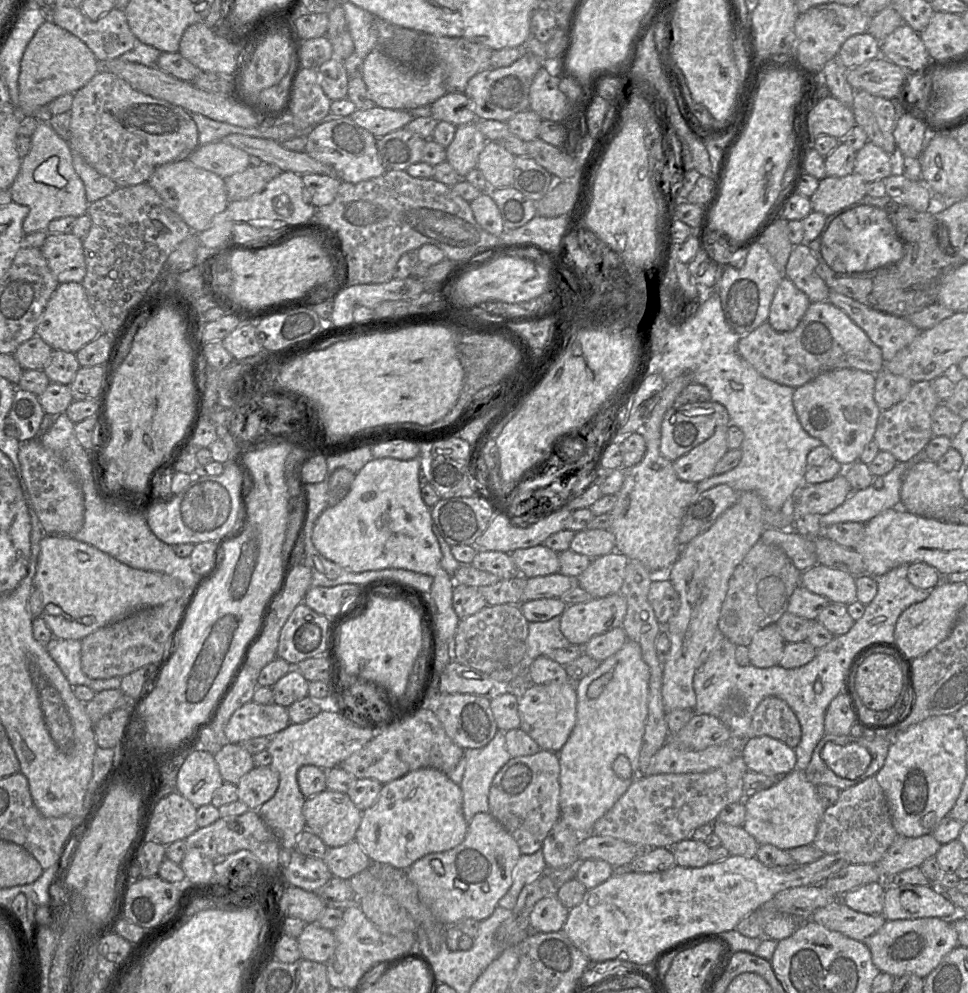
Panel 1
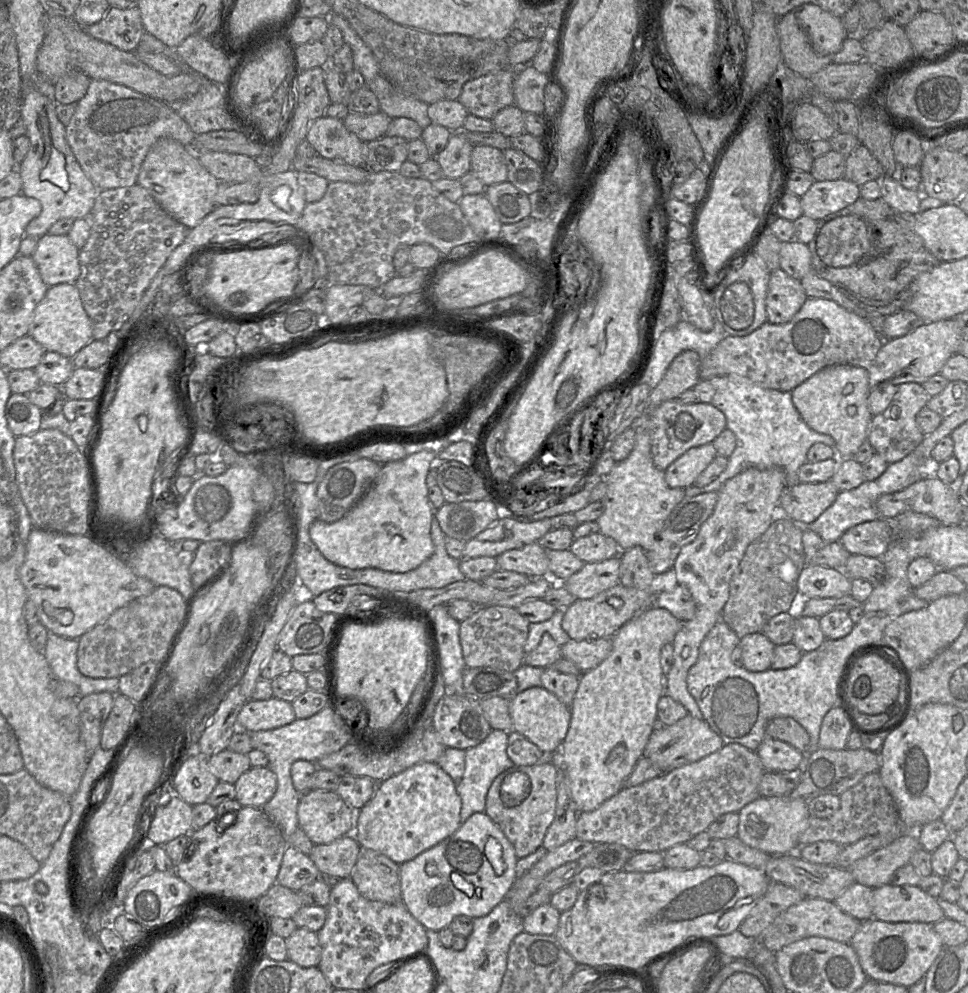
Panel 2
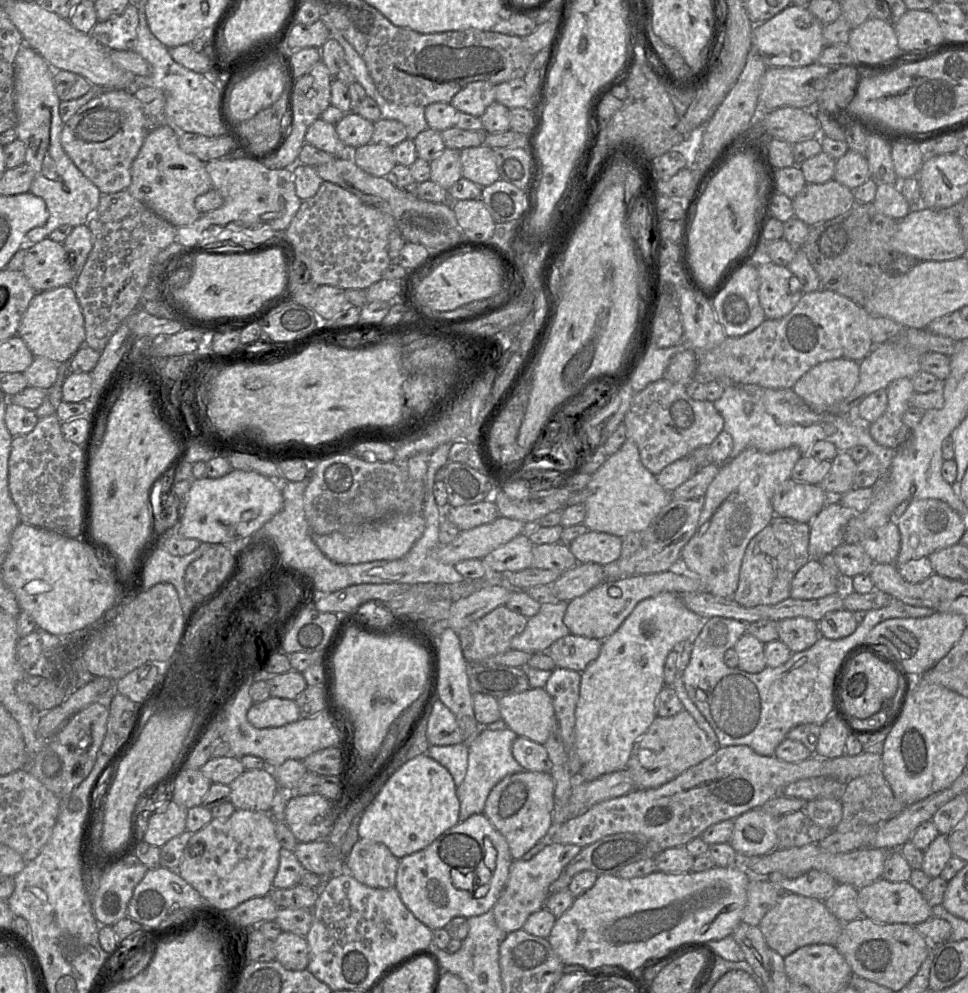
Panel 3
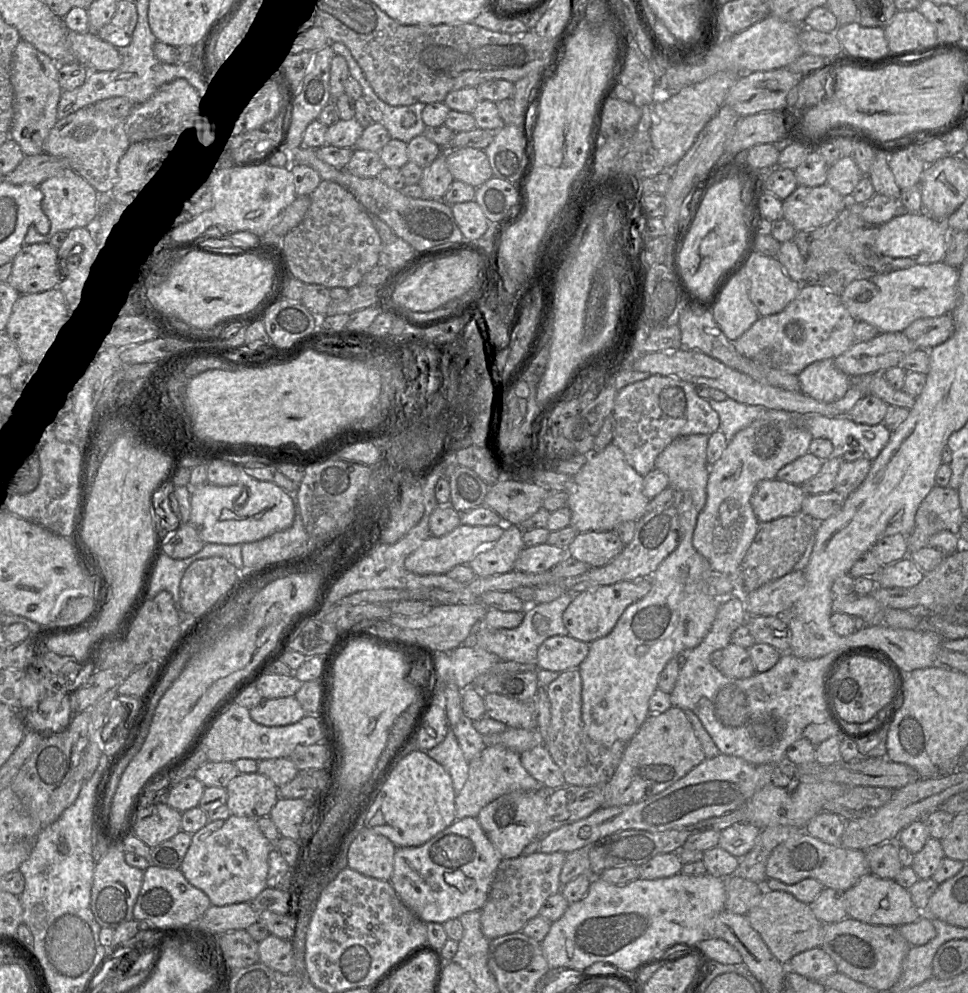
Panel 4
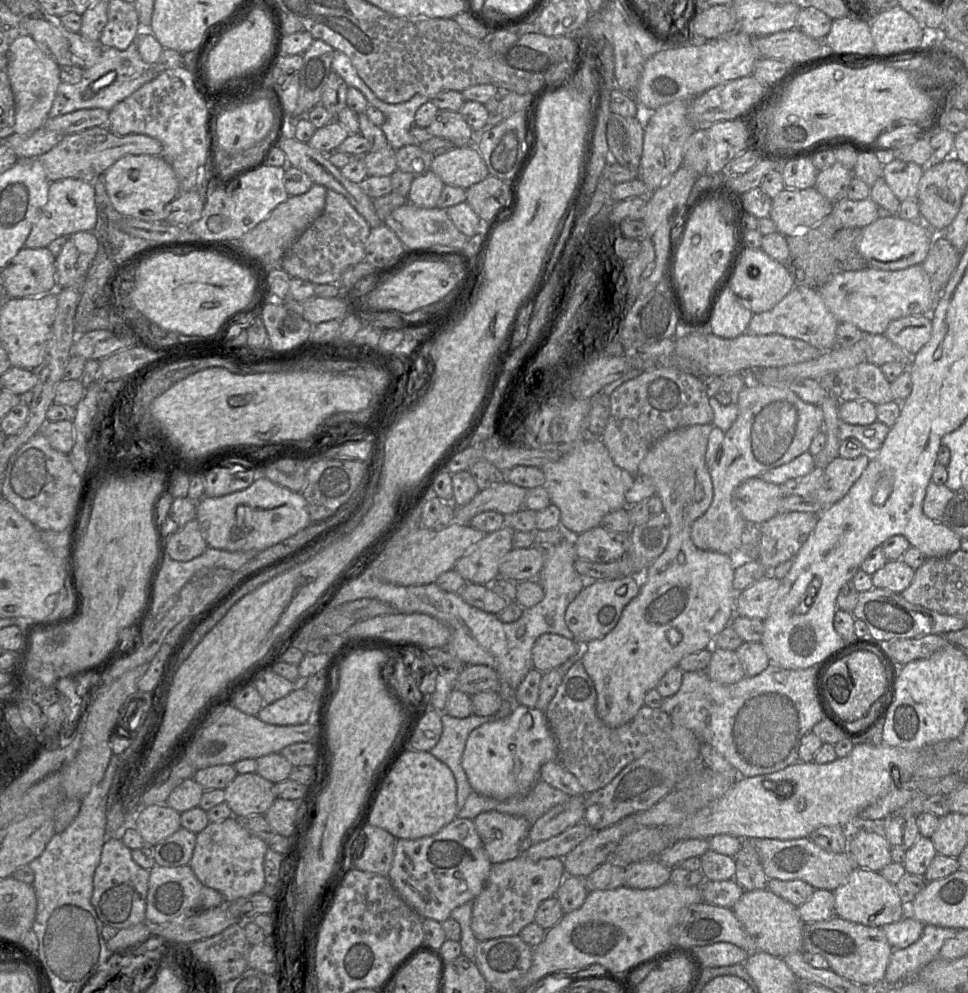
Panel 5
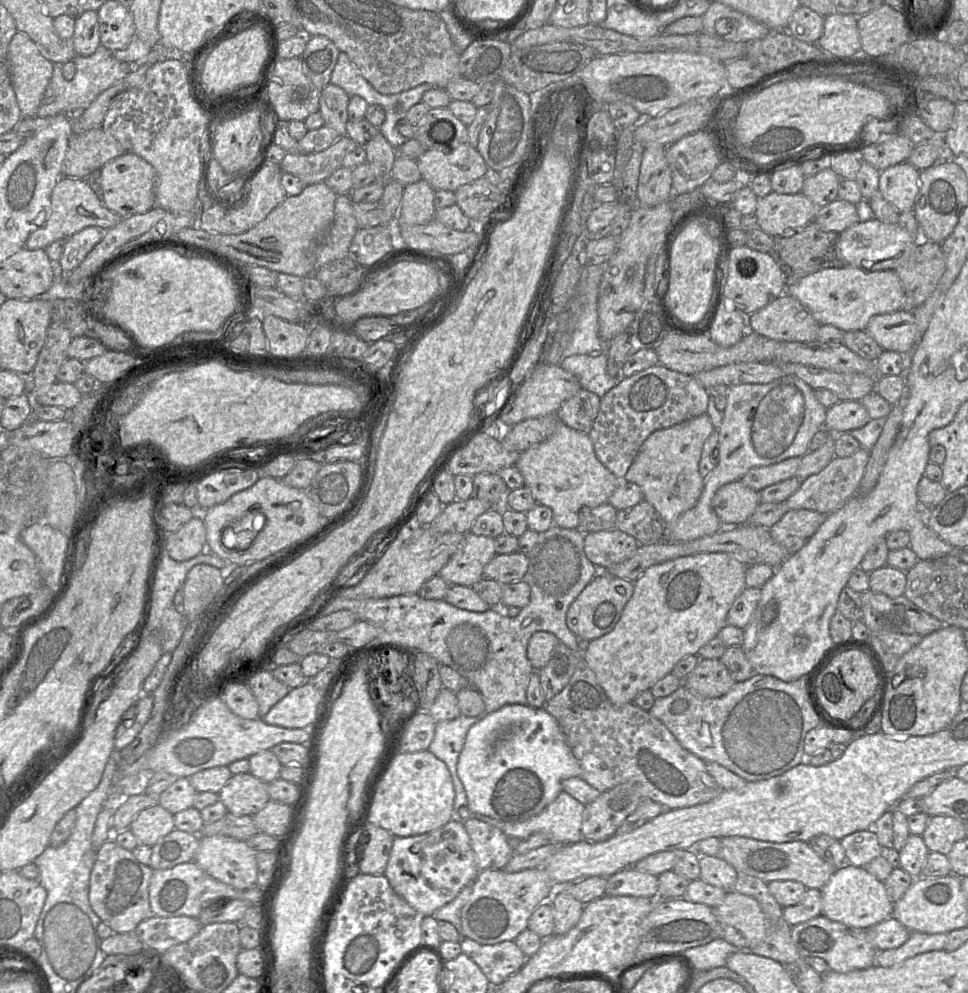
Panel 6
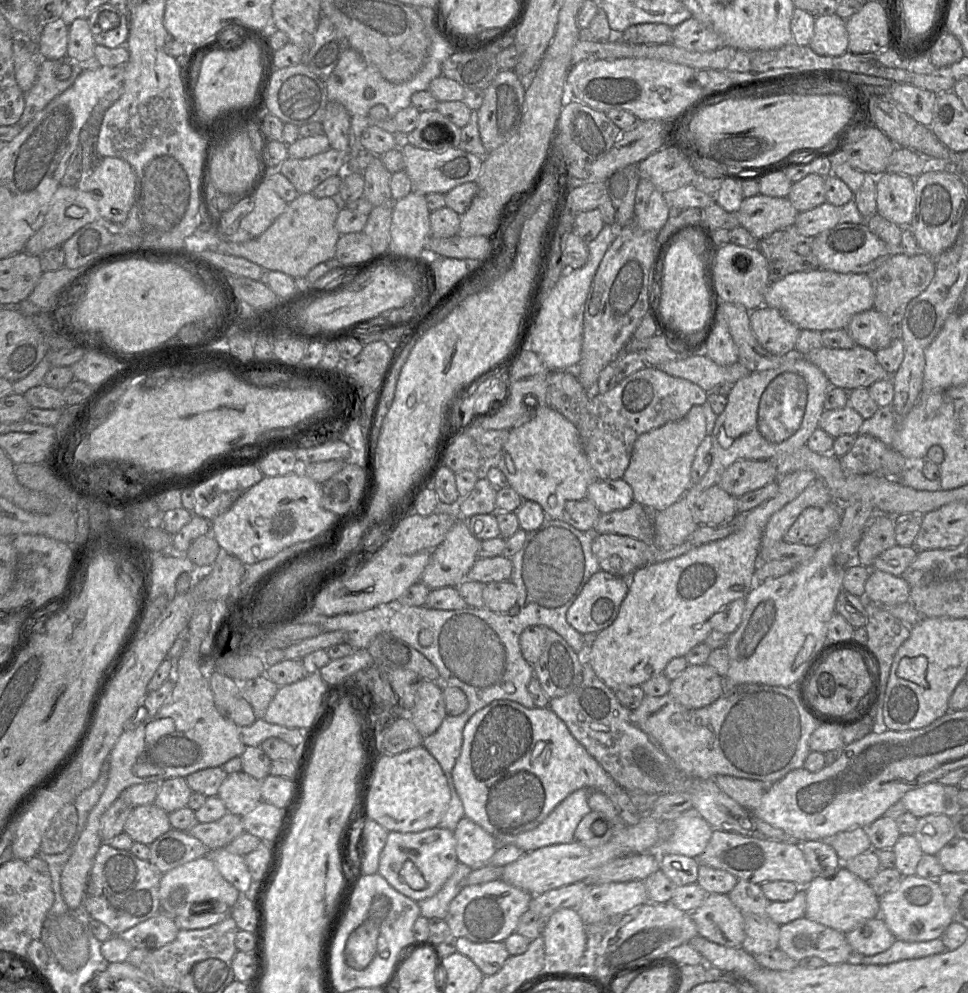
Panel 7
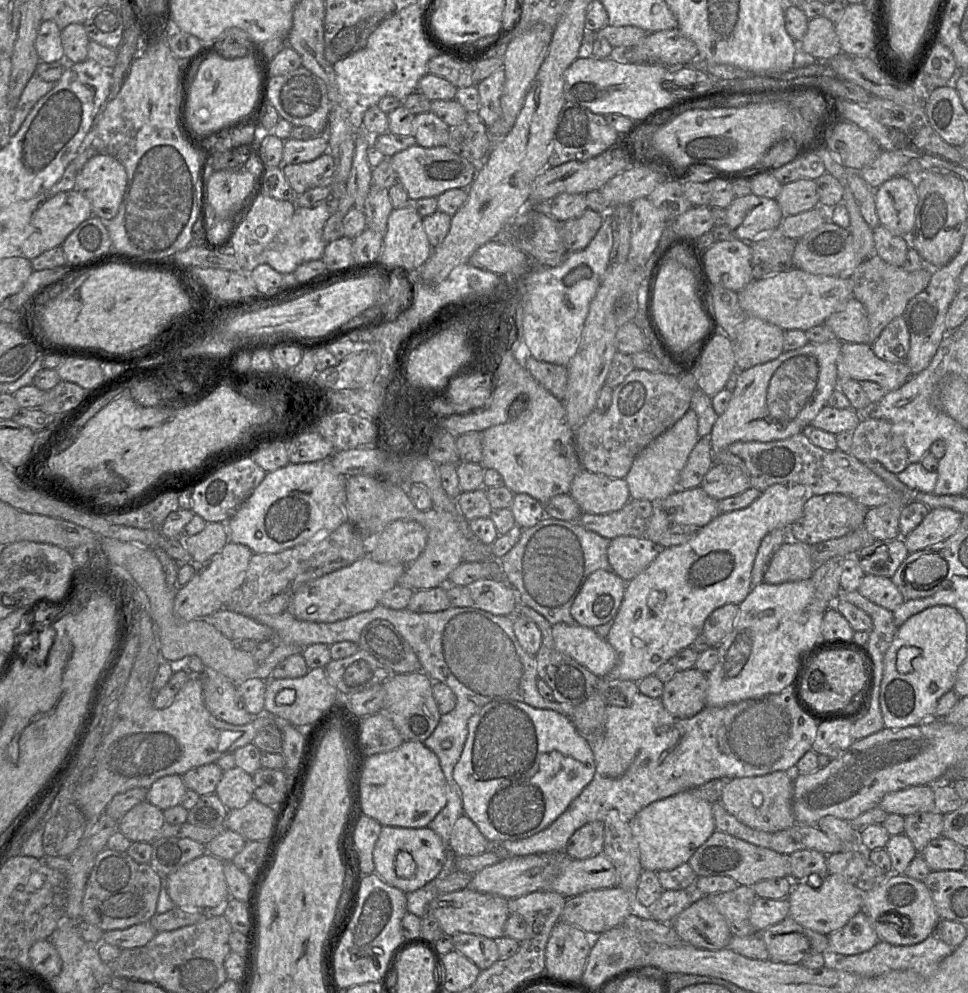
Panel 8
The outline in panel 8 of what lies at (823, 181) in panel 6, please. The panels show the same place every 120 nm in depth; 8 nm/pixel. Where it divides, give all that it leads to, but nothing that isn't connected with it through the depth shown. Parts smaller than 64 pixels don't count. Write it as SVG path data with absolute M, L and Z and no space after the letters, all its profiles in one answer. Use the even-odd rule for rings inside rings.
M800 179L782 185L775 199L784 216L796 215L819 206L815 180Z

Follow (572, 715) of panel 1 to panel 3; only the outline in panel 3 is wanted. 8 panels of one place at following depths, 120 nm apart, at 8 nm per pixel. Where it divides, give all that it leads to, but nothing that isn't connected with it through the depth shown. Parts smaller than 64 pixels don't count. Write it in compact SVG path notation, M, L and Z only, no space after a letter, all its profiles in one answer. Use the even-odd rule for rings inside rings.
M530 688L498 699L501 719L517 736L544 745L557 725L551 697L544 688Z

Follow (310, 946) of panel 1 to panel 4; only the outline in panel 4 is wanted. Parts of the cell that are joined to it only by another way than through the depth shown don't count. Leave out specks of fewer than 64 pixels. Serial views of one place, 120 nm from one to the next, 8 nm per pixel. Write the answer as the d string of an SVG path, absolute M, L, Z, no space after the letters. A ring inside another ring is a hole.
M269 935L259 942L259 962L281 973L294 971L294 954L290 940Z

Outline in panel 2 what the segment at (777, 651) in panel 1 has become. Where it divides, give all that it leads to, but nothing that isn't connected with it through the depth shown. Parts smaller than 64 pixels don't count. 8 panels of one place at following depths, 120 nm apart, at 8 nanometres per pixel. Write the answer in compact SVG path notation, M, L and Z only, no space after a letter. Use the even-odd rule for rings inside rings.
M752 633L740 639L743 666L750 672L763 672L771 668L775 645L763 634Z

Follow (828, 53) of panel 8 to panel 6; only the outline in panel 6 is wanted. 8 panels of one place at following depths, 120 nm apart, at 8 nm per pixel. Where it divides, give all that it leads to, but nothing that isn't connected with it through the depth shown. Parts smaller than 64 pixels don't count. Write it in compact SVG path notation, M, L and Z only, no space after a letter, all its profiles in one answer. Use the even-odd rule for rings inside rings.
M831 14L824 17L824 30L817 44L833 57L849 57L861 53L861 43L857 20L860 16L853 14Z

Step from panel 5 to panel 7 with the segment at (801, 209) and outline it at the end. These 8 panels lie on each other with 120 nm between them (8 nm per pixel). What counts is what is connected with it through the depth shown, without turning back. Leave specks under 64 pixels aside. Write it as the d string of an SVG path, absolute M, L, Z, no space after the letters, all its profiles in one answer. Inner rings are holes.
M758 194L744 198L735 213L740 226L760 240L773 232L793 226L799 212L787 197Z

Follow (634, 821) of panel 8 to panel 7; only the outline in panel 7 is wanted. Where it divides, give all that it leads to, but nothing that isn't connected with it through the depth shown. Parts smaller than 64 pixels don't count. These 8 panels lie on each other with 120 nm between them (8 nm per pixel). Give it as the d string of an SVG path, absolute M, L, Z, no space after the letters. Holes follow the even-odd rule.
M693 809L676 815L672 820L672 833L654 850L659 857L679 854L697 858L705 850L714 829Z

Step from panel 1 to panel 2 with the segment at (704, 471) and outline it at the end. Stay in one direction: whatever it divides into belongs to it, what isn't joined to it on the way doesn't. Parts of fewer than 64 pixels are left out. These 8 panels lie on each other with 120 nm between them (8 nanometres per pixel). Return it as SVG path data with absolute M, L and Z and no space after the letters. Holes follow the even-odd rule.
M712 443L687 450L664 471L666 483L671 488L691 487L716 456Z

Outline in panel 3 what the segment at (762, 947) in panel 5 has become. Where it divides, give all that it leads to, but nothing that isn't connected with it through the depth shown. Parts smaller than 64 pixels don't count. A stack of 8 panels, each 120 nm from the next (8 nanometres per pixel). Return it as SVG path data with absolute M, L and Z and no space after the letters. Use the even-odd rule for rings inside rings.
M783 893L778 902L761 919L758 927L768 946L782 957L786 957L806 945L835 946L841 935L843 924L827 909L823 901L797 894Z

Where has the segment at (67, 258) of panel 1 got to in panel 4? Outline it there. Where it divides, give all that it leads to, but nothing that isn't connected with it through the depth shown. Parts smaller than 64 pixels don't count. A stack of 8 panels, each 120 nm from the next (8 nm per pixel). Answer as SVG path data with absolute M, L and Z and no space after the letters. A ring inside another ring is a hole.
M50 243L24 244L13 258L8 283L20 295L51 290L60 281L58 250Z

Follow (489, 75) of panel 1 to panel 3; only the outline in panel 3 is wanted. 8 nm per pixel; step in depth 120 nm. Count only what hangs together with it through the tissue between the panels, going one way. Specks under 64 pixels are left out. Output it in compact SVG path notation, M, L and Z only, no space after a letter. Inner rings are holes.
M489 81L469 83L452 98L450 104L460 112L480 118L496 101L496 85Z

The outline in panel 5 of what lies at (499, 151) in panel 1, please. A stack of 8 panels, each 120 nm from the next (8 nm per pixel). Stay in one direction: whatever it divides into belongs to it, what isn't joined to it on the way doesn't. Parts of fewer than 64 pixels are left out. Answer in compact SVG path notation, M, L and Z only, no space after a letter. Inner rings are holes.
M475 146L454 147L446 153L434 156L430 170L445 185L464 189L489 176L488 168Z

